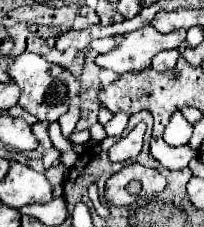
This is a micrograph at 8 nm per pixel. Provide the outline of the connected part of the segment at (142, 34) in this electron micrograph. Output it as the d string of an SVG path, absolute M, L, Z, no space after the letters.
M143 26L131 34L125 34L125 40L111 52L99 54L95 64L117 74L125 72L143 72L151 68L155 54L171 48L179 48L185 42L185 30L175 30L169 34L157 32L153 26Z

